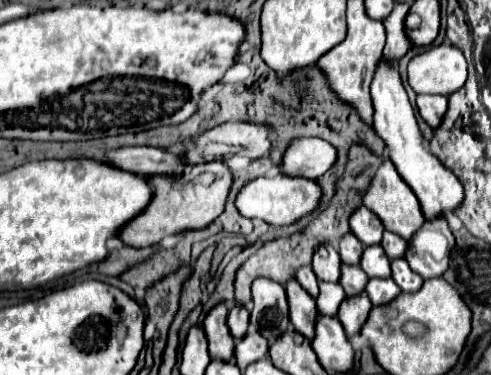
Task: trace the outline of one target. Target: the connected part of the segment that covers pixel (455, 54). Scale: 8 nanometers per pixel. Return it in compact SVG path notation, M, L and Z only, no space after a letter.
M440 44L418 54L408 64L408 84L416 94L450 96L466 82L466 60L460 50Z

